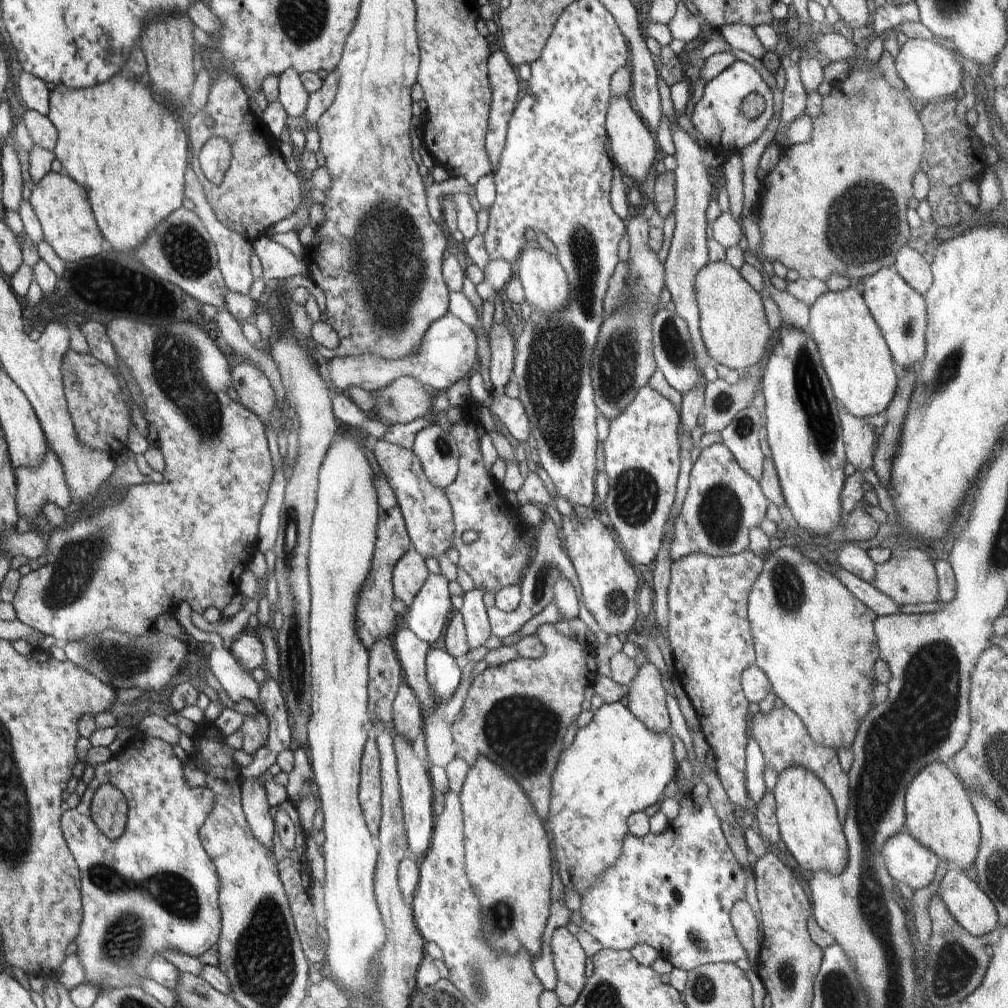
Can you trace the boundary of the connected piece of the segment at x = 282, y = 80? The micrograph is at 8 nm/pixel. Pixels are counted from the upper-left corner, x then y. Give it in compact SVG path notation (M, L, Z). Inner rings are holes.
M294 69L285 70L279 76L279 98L288 116L304 116L309 101L309 92L304 88L300 75Z

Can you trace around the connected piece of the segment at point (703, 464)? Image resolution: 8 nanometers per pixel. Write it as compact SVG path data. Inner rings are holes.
M724 443L703 448L693 464L685 499L675 518L672 562L696 553L727 557L748 550L748 532L766 518L769 503L760 483L738 466Z

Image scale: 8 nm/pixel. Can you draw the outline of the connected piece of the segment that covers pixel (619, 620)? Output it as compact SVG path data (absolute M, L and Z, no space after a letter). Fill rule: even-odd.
M575 514L573 517L564 516L561 520L561 538L563 539L563 550L567 553L567 557L575 568L576 576L578 576L584 604L600 628L609 636L622 634L622 632L626 634L632 630L638 622L640 613L637 604L638 573L637 569L626 561L622 550L614 542L610 530L597 516L593 519L579 519Z

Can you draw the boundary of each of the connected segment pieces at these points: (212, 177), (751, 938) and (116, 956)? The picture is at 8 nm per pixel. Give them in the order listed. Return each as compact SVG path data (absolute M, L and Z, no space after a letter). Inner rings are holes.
M222 137L208 139L195 158L197 165L202 167L204 176L215 185L223 181L231 160L230 143Z
M738 901L731 910L731 923L736 938L745 948L749 962L757 960L761 943L758 942L758 922L748 901Z
M136 734L128 743L128 746L114 755L109 761L100 763L95 766L95 775L93 780L87 785L86 790L81 797L80 804L76 808L68 809L62 813L61 827L62 834L65 838L67 847L72 853L76 866L78 867L81 883L81 903L83 906L83 917L80 923L80 928L76 938L77 951L76 958L83 966L86 977L85 982L90 983L94 987L101 987L100 990L111 991L114 989L121 989L122 987L140 987L140 979L148 978L147 964L152 960L154 955L160 955L165 950L177 950L178 952L190 955L191 957L199 957L207 950L210 950L217 944L221 933L221 912L219 909L219 888L220 881L216 872L216 867L210 857L206 854L198 833L202 826L204 826L209 814L212 812L214 806L214 793L206 787L189 787L185 783L183 777L181 760L176 757L173 746L170 746L163 740L147 737L144 734ZM103 784L111 784L115 786L127 800L127 822L126 828L117 839L110 840L104 836L95 825L91 817L91 800L96 789Z

